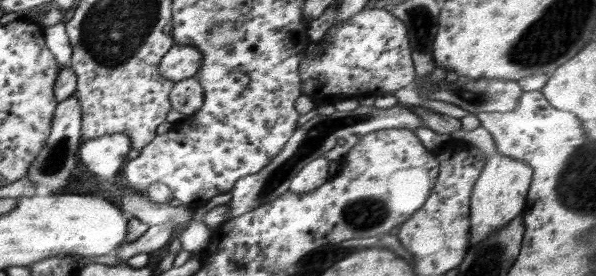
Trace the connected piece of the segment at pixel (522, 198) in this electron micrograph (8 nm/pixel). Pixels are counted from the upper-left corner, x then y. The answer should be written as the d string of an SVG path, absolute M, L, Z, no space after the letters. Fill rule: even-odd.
M481 125L471 131L465 131L461 128L457 132L451 133L450 137L465 141L475 146L475 148L479 148L479 152L487 158L484 168L480 172L480 176L471 192L471 238L469 240L469 246L467 246L469 248L471 245L483 241L485 237L496 232L496 230L502 230L506 223L512 221L519 213L523 212L528 190L532 182L533 170L531 166L527 165L527 162L499 153L491 133Z

